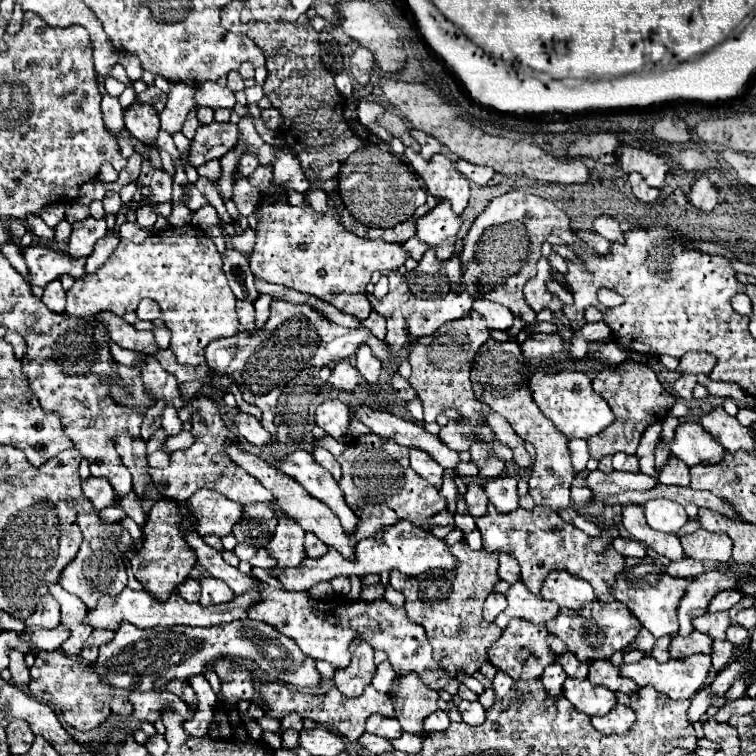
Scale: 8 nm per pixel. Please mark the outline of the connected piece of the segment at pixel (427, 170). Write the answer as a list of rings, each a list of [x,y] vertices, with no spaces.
[[[405,148],[405,158],[413,170],[423,178],[427,192],[439,200],[449,200],[453,212],[461,214],[469,202],[469,182],[455,170],[453,162],[445,154],[437,154],[431,160],[423,160],[421,154]]]

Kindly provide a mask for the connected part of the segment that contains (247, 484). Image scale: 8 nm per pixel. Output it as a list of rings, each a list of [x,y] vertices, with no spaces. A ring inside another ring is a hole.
[[[203,394],[195,396],[191,400],[191,432],[195,436],[195,444],[187,450],[175,450],[171,454],[171,464],[163,470],[151,468],[149,474],[153,478],[155,488],[161,496],[169,496],[173,500],[187,500],[191,498],[199,488],[211,488],[221,494],[225,494],[229,500],[235,500],[239,504],[253,504],[253,502],[269,502],[273,500],[273,494],[265,490],[253,476],[249,476],[245,470],[241,470],[237,464],[232,462],[225,454],[224,444],[229,440],[239,442],[237,436],[230,431],[215,402]]]

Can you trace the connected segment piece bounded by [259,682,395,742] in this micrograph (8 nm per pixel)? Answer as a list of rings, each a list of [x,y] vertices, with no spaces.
[[[263,682],[259,684],[259,696],[263,700],[263,706],[265,706],[265,714],[269,718],[285,718],[287,714],[291,712],[297,712],[301,718],[311,718],[315,720],[317,724],[321,724],[323,728],[339,734],[343,740],[347,742],[355,742],[363,732],[365,732],[365,720],[369,714],[381,714],[381,716],[395,716],[393,712],[393,704],[389,700],[387,694],[383,692],[377,692],[373,686],[365,688],[365,692],[357,698],[347,698],[343,696],[337,686],[333,686],[333,690],[329,690],[327,694],[321,694],[321,696],[313,696],[313,694],[303,694],[303,692],[293,692],[293,690],[287,690],[281,694],[281,700],[277,704],[275,700],[275,686],[273,682]]]

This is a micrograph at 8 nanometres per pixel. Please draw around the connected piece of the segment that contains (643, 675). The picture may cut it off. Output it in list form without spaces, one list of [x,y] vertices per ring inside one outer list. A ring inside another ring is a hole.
[[[701,654],[689,656],[685,660],[669,660],[665,664],[657,662],[653,656],[643,656],[635,664],[621,664],[619,672],[621,676],[633,680],[637,686],[653,686],[657,692],[663,692],[669,698],[693,698],[701,690],[709,668],[711,668],[711,656],[701,656]]]

